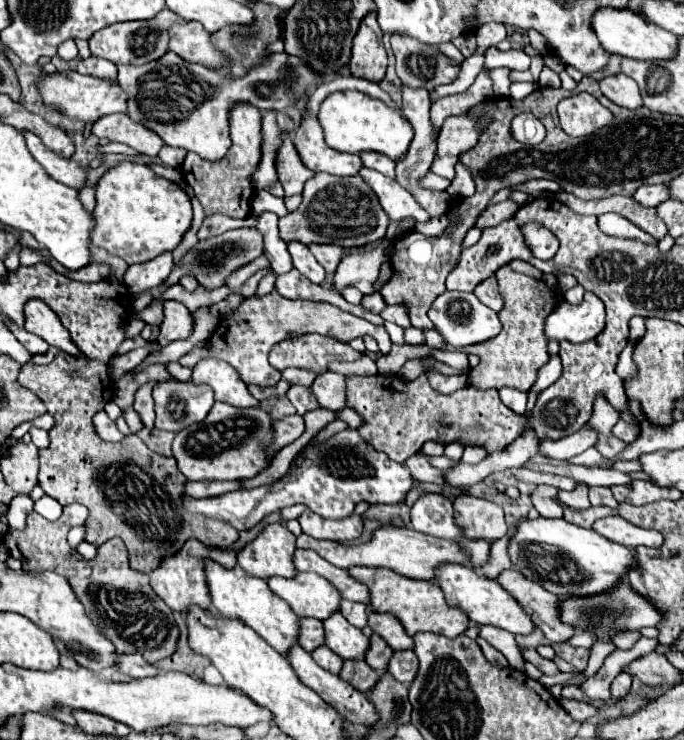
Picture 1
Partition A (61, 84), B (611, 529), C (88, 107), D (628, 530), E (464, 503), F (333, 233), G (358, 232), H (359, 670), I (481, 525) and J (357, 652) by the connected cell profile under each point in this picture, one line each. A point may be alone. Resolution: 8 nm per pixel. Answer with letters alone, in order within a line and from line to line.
A C
B D
E I
F G
H
J

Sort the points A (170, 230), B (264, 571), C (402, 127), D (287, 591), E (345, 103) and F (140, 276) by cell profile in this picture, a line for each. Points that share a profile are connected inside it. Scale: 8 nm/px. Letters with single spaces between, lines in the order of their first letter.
A
B
C E
D
F

